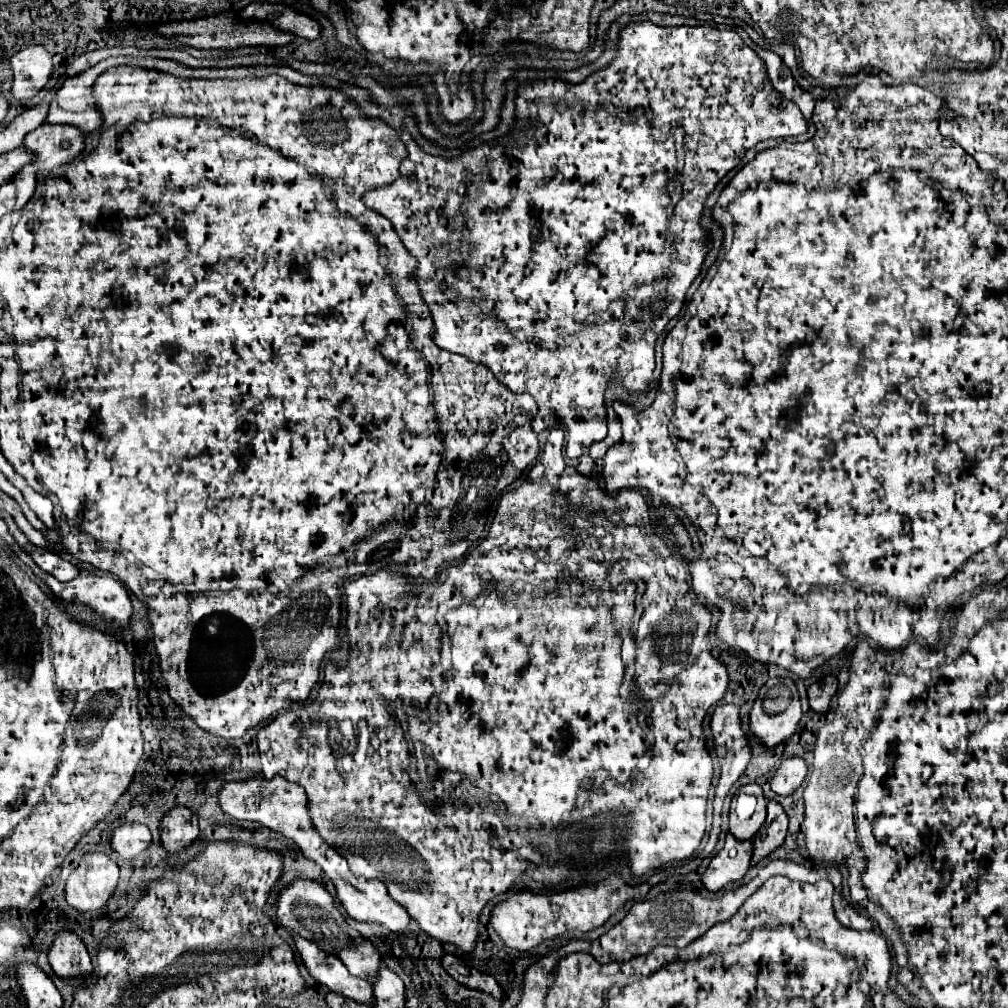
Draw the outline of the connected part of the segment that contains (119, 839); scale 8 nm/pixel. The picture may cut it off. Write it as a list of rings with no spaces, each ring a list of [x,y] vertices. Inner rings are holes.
[[[123,824],[113,832],[111,846],[123,860],[133,860],[151,844],[151,832],[143,824]]]

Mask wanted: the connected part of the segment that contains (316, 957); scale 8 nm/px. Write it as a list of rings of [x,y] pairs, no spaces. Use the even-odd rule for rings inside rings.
[[[291,932],[291,938],[293,942],[297,944],[299,952],[303,954],[305,950],[305,956],[311,956],[311,958],[305,958],[305,966],[311,966],[307,968],[311,972],[311,976],[321,982],[323,986],[327,986],[331,992],[337,992],[337,994],[343,994],[343,996],[349,996],[357,1002],[369,1002],[369,998],[373,998],[373,990],[369,986],[367,980],[363,978],[357,978],[353,974],[349,974],[349,970],[345,968],[345,964],[331,952],[325,952],[321,950],[317,944],[309,944],[305,942],[301,936],[293,934]]]

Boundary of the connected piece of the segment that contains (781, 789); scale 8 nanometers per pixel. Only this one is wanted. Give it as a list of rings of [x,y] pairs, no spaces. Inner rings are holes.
[[[801,758],[785,760],[771,780],[771,790],[779,796],[789,796],[801,786],[805,774],[807,774],[807,764]]]

